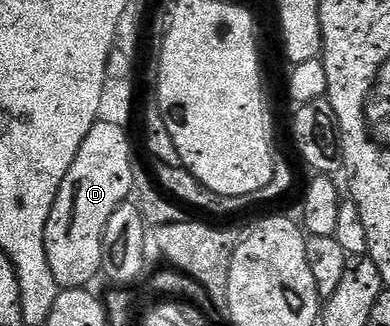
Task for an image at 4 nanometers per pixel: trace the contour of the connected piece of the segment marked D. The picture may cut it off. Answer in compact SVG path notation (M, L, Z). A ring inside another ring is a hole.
M101 119L97 120L94 127L90 127L86 139L82 139L82 147L78 147L78 155L74 155L74 163L70 163L70 171L66 171L66 179L62 179L62 187L54 199L50 219L46 219L46 259L54 279L65 289L91 286L91 281L101 276L102 239L106 223L110 223L110 215L114 215L114 211L118 211L118 207L133 196L138 185L136 173L132 170L132 145L128 142L128 133L124 128L123 124Z

